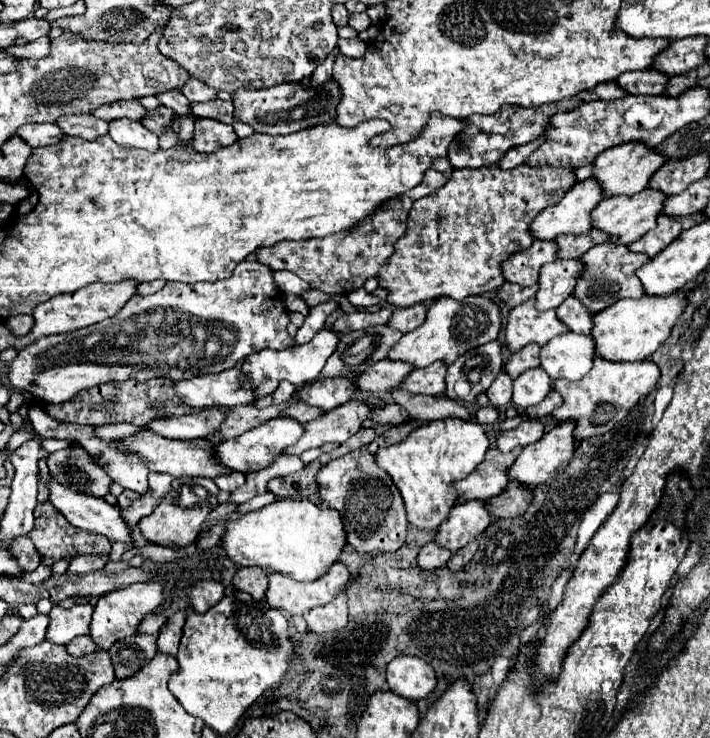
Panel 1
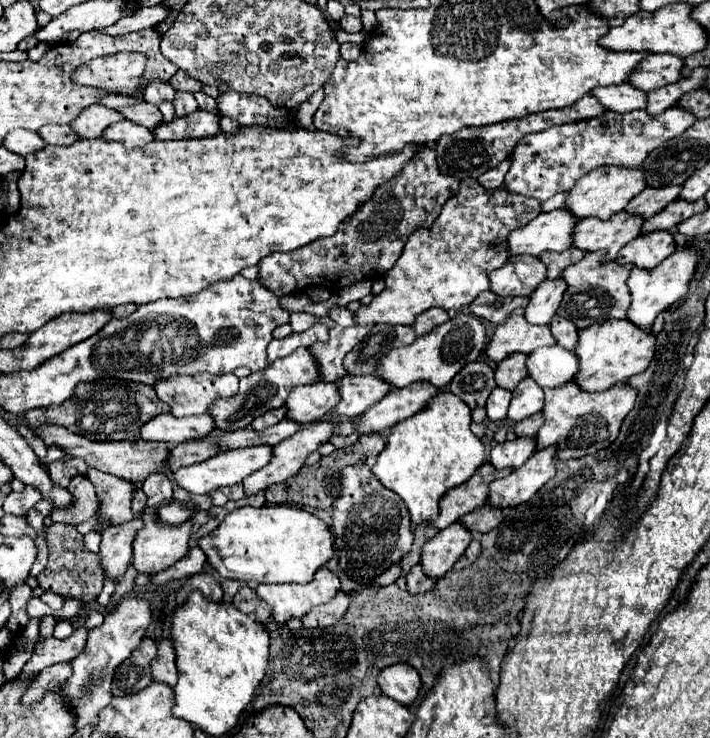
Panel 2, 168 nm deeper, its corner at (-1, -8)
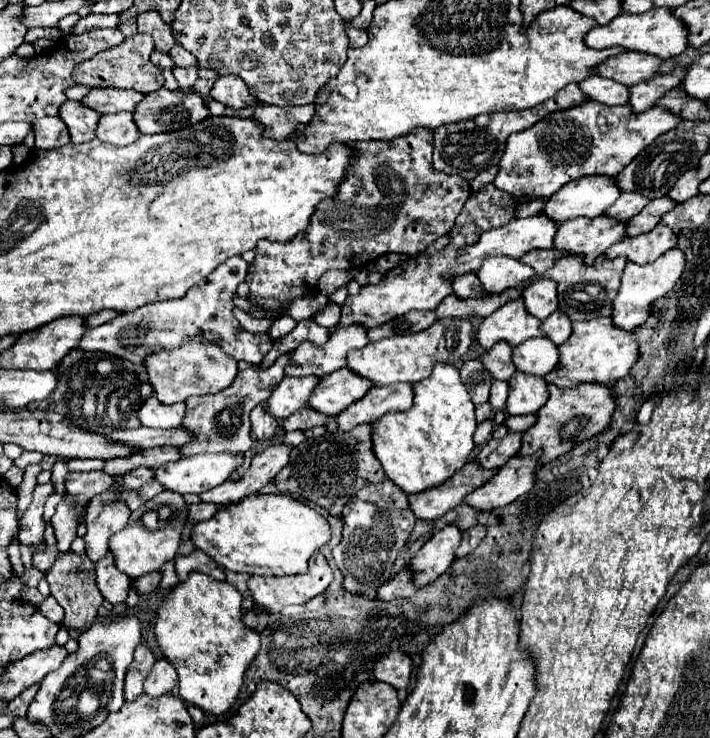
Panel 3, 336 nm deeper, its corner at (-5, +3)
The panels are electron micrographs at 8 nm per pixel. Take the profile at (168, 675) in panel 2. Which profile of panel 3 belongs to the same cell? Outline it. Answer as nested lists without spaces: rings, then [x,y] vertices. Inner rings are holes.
[[[159,660],[153,670],[149,672],[147,680],[145,680],[145,694],[149,698],[159,698],[163,694],[173,692],[173,688],[177,686],[177,676],[175,676],[175,668],[171,668],[171,664],[167,664],[167,660]]]

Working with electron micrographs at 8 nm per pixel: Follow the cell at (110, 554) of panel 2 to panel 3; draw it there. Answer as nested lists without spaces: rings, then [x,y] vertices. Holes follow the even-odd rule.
[[[107,554],[97,566],[97,588],[101,590],[103,598],[113,606],[125,602],[129,584],[131,580],[127,580],[127,576],[123,576],[121,572],[115,572],[115,562],[111,560],[111,554]]]

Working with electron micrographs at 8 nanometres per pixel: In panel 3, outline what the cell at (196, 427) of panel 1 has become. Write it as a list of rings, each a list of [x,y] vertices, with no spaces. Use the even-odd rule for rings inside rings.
[[[149,396],[141,404],[137,418],[149,428],[177,428],[183,422],[183,402],[165,406],[155,396]]]

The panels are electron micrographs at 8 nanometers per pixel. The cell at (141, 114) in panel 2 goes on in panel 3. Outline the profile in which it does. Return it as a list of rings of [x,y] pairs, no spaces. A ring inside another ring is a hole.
[[[97,86],[97,88],[89,90],[89,94],[81,100],[81,104],[99,112],[99,114],[121,112],[121,110],[131,112],[131,108],[135,108],[135,104],[139,104],[141,98],[143,98],[143,94],[139,94],[135,90],[119,90],[119,88]]]

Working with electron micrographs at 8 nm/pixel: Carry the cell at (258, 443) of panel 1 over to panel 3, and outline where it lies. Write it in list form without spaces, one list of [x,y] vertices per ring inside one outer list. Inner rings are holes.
[[[199,454],[187,460],[163,464],[155,470],[155,480],[177,494],[201,494],[223,484],[233,470],[243,462],[243,456],[231,454]]]

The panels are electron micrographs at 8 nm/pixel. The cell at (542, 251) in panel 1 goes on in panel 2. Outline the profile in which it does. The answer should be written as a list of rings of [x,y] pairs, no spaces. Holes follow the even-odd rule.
[[[515,255],[507,261],[505,267],[489,275],[491,291],[505,295],[525,295],[529,297],[541,281],[547,279],[547,267],[539,257],[533,255]]]

